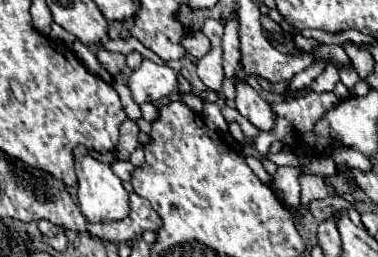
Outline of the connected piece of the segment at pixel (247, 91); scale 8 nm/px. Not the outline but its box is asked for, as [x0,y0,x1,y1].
[236,81,276,131]

